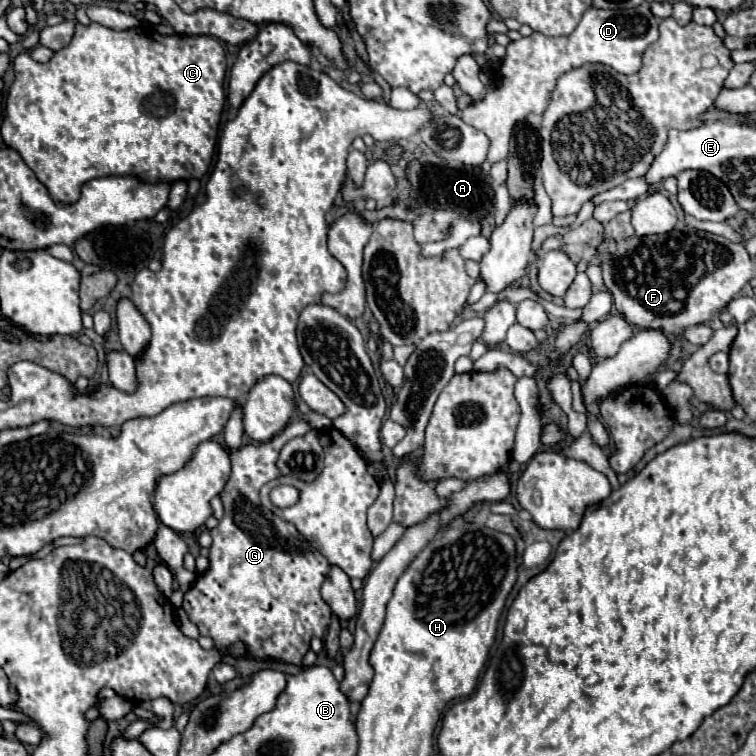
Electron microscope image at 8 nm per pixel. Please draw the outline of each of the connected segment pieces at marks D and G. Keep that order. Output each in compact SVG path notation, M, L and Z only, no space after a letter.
M649 3L621 11L597 11L587 9L573 33L563 37L547 37L543 33L531 33L507 47L507 55L501 65L501 81L495 91L489 91L481 101L471 103L461 111L461 119L471 127L483 131L491 139L487 161L495 165L507 159L509 141L517 121L523 121L529 113L541 115L545 103L549 103L549 91L553 91L557 75L583 63L603 63L623 75L633 75L641 69L643 51L657 41L659 19L651 13Z
M297 419L271 441L245 445L231 453L233 471L221 491L225 517L209 531L213 537L209 569L197 577L183 599L191 623L199 627L201 635L209 635L217 647L241 639L255 657L301 665L311 637L325 637L331 611L321 599L321 585L331 563L291 523L277 519L259 501L259 489L281 475L277 459L283 445L309 429L303 419Z

